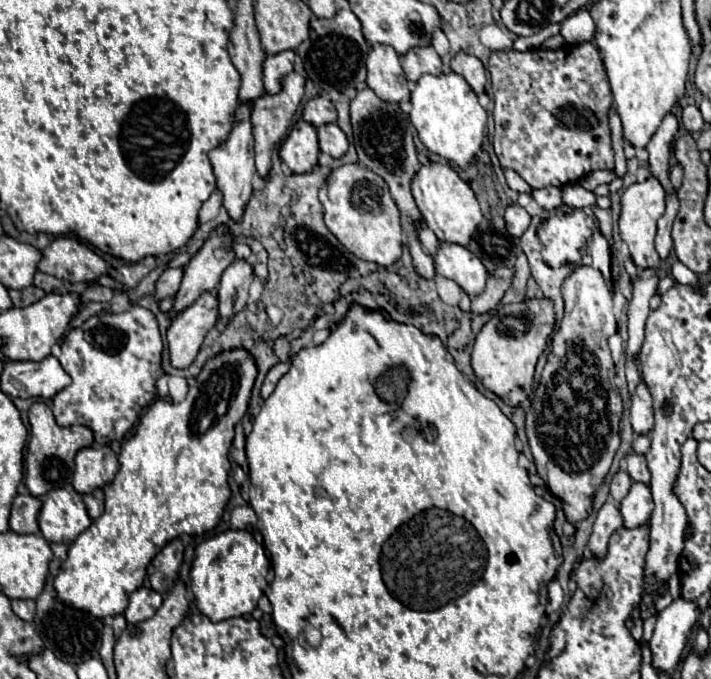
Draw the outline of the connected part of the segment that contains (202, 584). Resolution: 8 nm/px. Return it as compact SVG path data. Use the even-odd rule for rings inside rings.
M223 531L195 549L195 561L191 567L191 589L197 609L211 621L233 619L251 613L257 607L259 597L267 587L269 559L265 549L253 539L249 531Z

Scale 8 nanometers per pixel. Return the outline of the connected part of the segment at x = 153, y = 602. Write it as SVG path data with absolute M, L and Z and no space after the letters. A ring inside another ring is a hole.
M137 589L129 597L129 607L125 609L125 619L127 623L139 623L155 615L155 611L161 607L161 595L155 593L153 589Z

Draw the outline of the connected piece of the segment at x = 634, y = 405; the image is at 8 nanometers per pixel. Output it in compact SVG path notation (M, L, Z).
M639 383L635 395L631 397L631 425L637 435L649 435L653 429L651 393L645 383Z

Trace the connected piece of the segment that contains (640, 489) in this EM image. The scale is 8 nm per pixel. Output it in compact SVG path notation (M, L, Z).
M631 485L629 495L621 501L621 517L625 529L637 529L649 525L653 513L653 501L647 485Z

